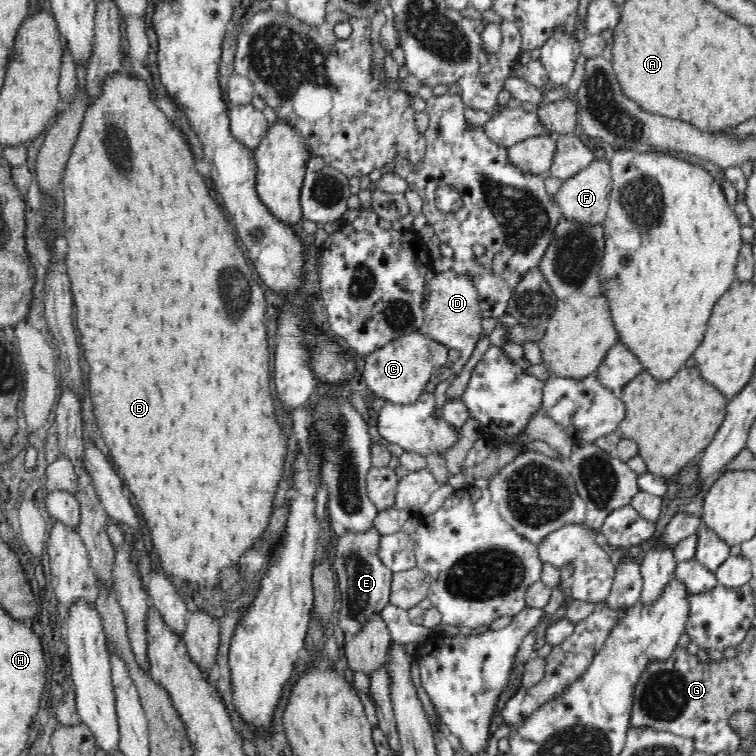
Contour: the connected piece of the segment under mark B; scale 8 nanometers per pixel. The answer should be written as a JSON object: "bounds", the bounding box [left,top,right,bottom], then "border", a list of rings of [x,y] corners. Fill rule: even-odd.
{"bounds":[62,72,288,588],"border":[[[114,72],[110,74],[104,82],[102,82],[102,94],[92,102],[87,104],[85,118],[82,122],[82,127],[76,142],[70,151],[70,156],[63,172],[62,183],[62,204],[64,207],[64,225],[66,225],[66,234],[64,237],[68,240],[68,252],[66,253],[67,258],[65,261],[66,269],[68,274],[72,278],[72,294],[74,294],[74,304],[78,306],[76,308],[76,322],[78,322],[78,330],[80,330],[80,336],[82,336],[82,348],[84,348],[84,354],[86,354],[86,362],[90,366],[90,398],[92,398],[92,406],[94,406],[94,416],[98,420],[98,428],[102,432],[102,438],[106,442],[106,446],[110,448],[110,456],[116,464],[116,470],[118,470],[118,476],[126,482],[128,490],[134,494],[134,500],[140,508],[140,514],[142,518],[146,520],[146,526],[150,530],[150,536],[152,536],[153,549],[160,554],[157,558],[160,558],[160,564],[166,572],[166,576],[176,576],[178,580],[182,582],[188,582],[188,584],[198,584],[198,586],[204,586],[204,588],[220,588],[220,570],[226,570],[226,568],[236,568],[240,566],[240,558],[244,556],[244,553],[248,548],[252,549],[254,544],[258,542],[260,537],[264,534],[264,530],[268,530],[268,522],[272,518],[272,508],[274,508],[274,496],[276,496],[276,488],[278,484],[284,479],[284,470],[286,470],[286,454],[288,454],[288,438],[284,436],[282,428],[280,428],[280,422],[278,422],[278,414],[276,414],[276,406],[274,406],[274,396],[270,392],[270,382],[272,382],[272,372],[270,372],[270,352],[268,352],[268,334],[266,334],[266,326],[264,326],[264,320],[266,320],[266,298],[264,297],[264,291],[258,284],[258,276],[254,274],[252,276],[252,268],[248,266],[244,254],[240,252],[240,248],[236,246],[236,236],[234,236],[234,228],[228,224],[228,220],[224,218],[224,214],[220,212],[220,206],[210,198],[208,194],[208,188],[202,184],[204,178],[198,174],[198,172],[190,172],[194,170],[194,160],[192,160],[192,152],[184,146],[182,142],[183,138],[180,133],[168,123],[167,117],[164,112],[160,111],[156,106],[156,103],[152,101],[150,97],[150,88],[146,85],[146,82],[132,76],[127,72],[122,74],[120,72]],[[210,560],[212,564],[204,568],[202,562]]]}

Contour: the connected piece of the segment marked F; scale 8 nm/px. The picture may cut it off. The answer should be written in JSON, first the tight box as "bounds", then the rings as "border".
{"bounds":[556,159,612,223],"border":[[[594,159],[578,174],[562,182],[556,204],[560,208],[561,217],[585,223],[603,223],[609,209],[609,194],[612,187],[612,177],[609,162]]]}

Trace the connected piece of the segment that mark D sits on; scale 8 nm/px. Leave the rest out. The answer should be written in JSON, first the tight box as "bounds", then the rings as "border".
{"bounds":[423,269,482,360],"border":[[[453,269],[442,273],[433,273],[427,281],[429,295],[424,304],[425,324],[423,332],[430,340],[434,339],[449,349],[460,350],[463,360],[473,353],[482,334],[482,315],[480,314],[479,296],[474,283],[463,274]]]}

